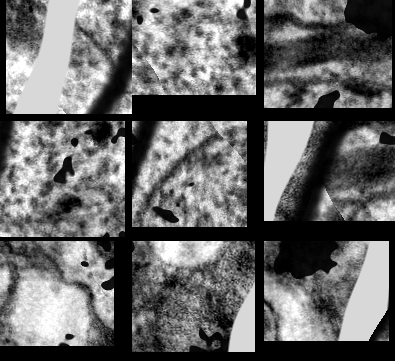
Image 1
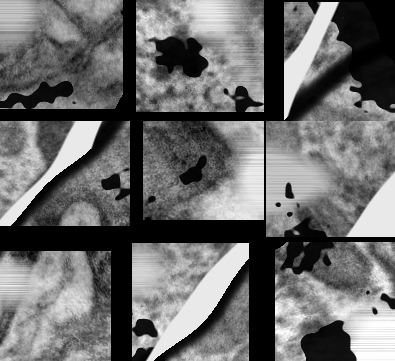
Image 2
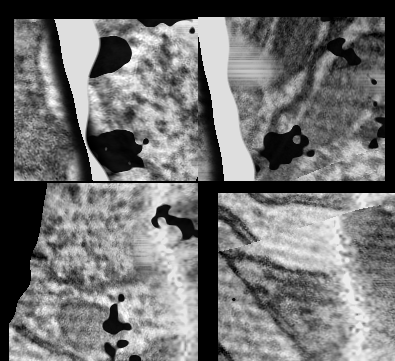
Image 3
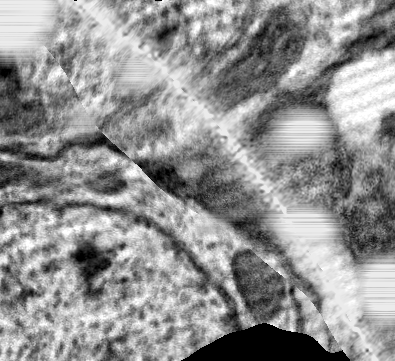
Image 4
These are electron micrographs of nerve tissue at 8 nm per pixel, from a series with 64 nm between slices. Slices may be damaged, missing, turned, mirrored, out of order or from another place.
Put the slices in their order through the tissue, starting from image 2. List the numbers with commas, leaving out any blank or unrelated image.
2, 3, 4, 1

